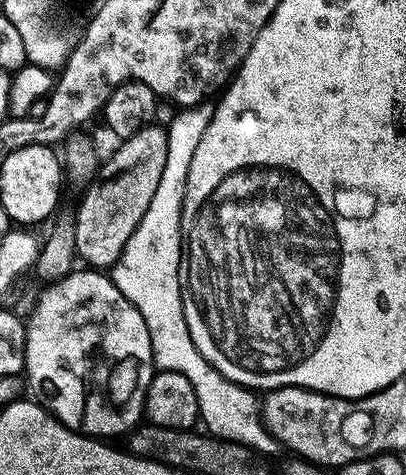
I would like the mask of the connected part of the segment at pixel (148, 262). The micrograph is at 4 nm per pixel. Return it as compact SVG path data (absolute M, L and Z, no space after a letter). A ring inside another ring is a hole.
M206 101L197 104L196 107L188 107L176 112L173 120L167 126L167 161L163 164L163 175L159 177L159 189L155 189L154 195L151 196L151 205L147 205L147 213L143 213L143 221L139 221L139 225L135 225L135 233L131 233L131 241L127 241L127 245L123 249L123 253L113 264L111 268L111 278L113 283L119 289L119 293L123 293L123 297L127 297L127 301L131 301L131 305L135 305L135 309L139 309L139 317L143 317L143 321L147 324L147 333L151 333L151 353L153 354L153 366L157 371L174 371L175 373L183 373L183 377L187 377L187 381L191 381L191 389L195 389L195 401L199 401L199 419L203 424L204 430L208 434L215 436L217 439L231 441L235 444L241 444L244 447L251 448L263 457L269 455L282 454L284 447L268 430L261 417L261 405L256 395L250 388L239 385L235 381L231 381L227 377L223 377L223 373L219 373L219 369L212 367L203 357L203 353L199 353L199 349L195 349L195 341L191 341L191 329L187 329L187 317L183 313L183 297L181 296L181 256L183 254L183 244L181 241L181 214L183 213L183 197L187 189L187 173L191 169L191 156L195 153L195 145L199 145L200 139L203 137L203 129L207 129L207 125L213 116L214 104Z

